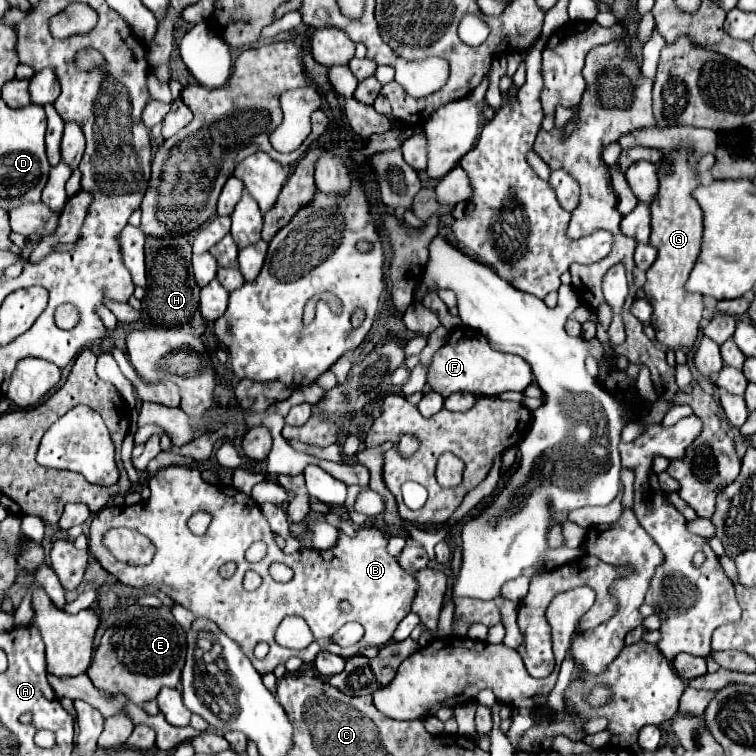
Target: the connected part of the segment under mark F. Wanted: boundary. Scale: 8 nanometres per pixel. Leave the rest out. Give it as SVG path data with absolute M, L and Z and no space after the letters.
M458 327L450 331L446 343L434 353L434 361L428 371L428 385L444 397L456 391L470 391L482 397L498 397L504 391L524 391L530 383L532 369L522 357L494 351L486 337L470 327Z

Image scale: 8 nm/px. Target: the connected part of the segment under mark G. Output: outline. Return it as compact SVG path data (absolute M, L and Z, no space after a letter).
M688 145L674 147L672 151L668 151L666 159L662 159L656 165L660 189L650 203L652 209L650 243L658 249L658 259L654 261L654 267L646 271L644 291L654 307L652 327L656 329L656 339L668 349L694 345L698 337L702 309L704 309L702 295L688 293L684 289L702 247L702 209L692 197L692 191L700 187L700 175L696 167L690 165L688 161L692 153L694 149Z

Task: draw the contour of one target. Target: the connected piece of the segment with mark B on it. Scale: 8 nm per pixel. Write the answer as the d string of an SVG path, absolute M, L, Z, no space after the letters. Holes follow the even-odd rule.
M172 465L166 469L160 469L156 475L150 477L150 499L142 501L138 505L122 505L122 507L106 507L102 509L102 513L98 513L90 525L90 549L94 553L94 557L100 561L100 565L112 573L120 583L128 585L128 587L136 587L136 589L144 589L144 591L164 591L174 603L190 609L194 615L202 615L212 619L226 635L230 635L230 639L234 639L242 651L250 657L252 665L256 667L258 673L266 675L272 673L278 665L284 665L290 657L300 657L304 663L312 663L316 659L318 653L322 651L330 651L336 653L344 659L354 657L354 655L362 655L362 651L366 647L382 647L386 643L392 641L392 635L398 627L398 623L410 613L410 605L414 599L414 591L416 591L416 581L408 571L402 571L400 563L388 553L388 539L384 537L384 533L376 527L360 527L356 529L356 535L350 537L346 533L338 535L338 541L334 547L326 549L326 551L318 551L318 549L298 549L292 555L284 555L282 549L278 547L278 543L274 541L274 535L270 531L270 525L266 523L258 503L244 495L242 491L234 489L234 487L224 487L224 485L214 485L202 479L202 473L198 469L190 469L190 467L180 467L180 465ZM196 511L208 511L212 515L212 523L208 527L208 531L204 535L194 535L188 527L186 521L196 513ZM116 527L130 527L140 531L142 535L146 535L154 545L156 545L156 555L152 559L152 563L148 565L140 565L140 567L132 567L126 565L122 561L118 561L108 547L102 543L104 533ZM254 541L266 541L268 545L268 553L262 561L258 563L248 563L244 559L244 551L254 543ZM228 561L234 561L238 565L236 573L230 579L222 579L220 577L220 567ZM272 563L286 563L292 571L294 571L294 579L288 583L276 583L270 575L270 565ZM246 571L256 571L258 575L262 575L262 585L256 591L246 591L242 587L242 579ZM348 601L350 603L350 611L344 613L340 609L340 603ZM288 615L298 615L302 617L310 631L314 633L314 641L304 649L304 651L294 651L294 649L286 649L280 647L274 639L278 625L282 623L284 617ZM348 621L360 621L364 627L364 637L360 643L356 643L350 649L338 647L332 643L332 635ZM266 641L270 645L270 653L264 659L256 659L254 657L254 647L256 643Z

